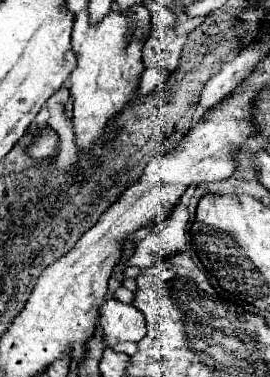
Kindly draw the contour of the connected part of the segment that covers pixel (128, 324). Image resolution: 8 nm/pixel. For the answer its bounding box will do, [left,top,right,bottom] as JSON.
[101,299,145,347]

